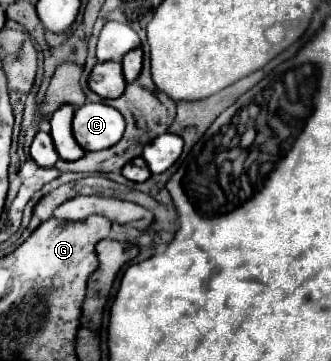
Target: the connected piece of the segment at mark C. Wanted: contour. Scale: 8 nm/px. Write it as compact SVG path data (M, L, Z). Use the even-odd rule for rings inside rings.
M83 104L75 110L73 134L83 150L105 150L123 136L125 120L121 112L107 104ZM103 146L103 148L89 148Z

